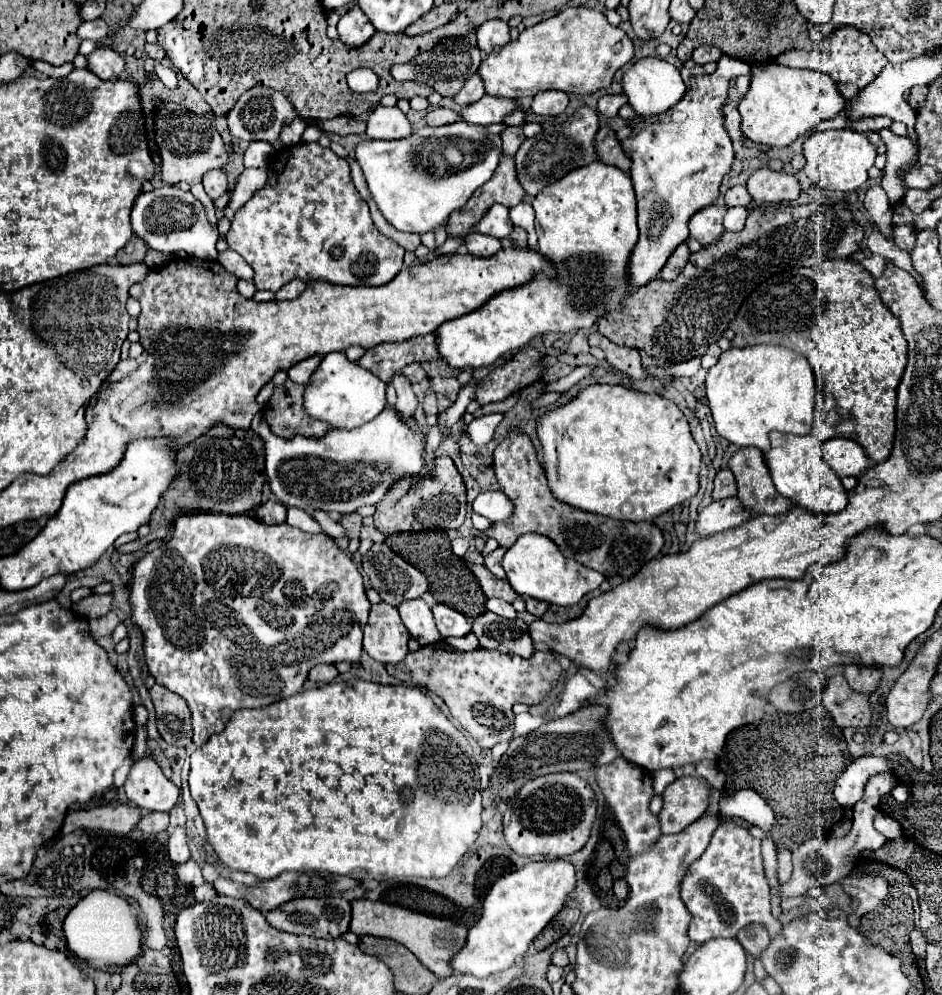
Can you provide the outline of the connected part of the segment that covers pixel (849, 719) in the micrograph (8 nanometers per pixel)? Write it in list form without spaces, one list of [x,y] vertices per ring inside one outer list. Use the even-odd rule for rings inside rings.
[[[832,675],[822,691],[822,705],[830,711],[834,723],[854,729],[866,729],[872,725],[872,703],[868,693],[854,691],[844,675]]]

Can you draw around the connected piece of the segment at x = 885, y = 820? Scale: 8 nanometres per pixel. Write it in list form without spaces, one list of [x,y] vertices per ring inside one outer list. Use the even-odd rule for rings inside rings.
[[[882,813],[876,815],[874,819],[874,827],[882,833],[882,835],[902,835],[902,829],[900,829],[900,823],[892,817],[886,817]]]

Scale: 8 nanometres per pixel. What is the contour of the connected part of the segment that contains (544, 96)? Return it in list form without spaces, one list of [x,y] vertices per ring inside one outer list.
[[[542,91],[532,99],[530,109],[536,115],[544,115],[544,117],[554,117],[564,113],[564,109],[568,107],[568,93],[564,91]]]

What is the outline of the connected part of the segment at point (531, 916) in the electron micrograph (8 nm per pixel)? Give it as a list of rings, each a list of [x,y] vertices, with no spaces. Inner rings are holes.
[[[534,861],[518,871],[500,877],[482,903],[482,917],[470,927],[464,947],[450,959],[454,975],[474,975],[484,979],[492,973],[506,971],[522,957],[536,935],[562,909],[566,895],[576,885],[576,871],[570,861]]]

